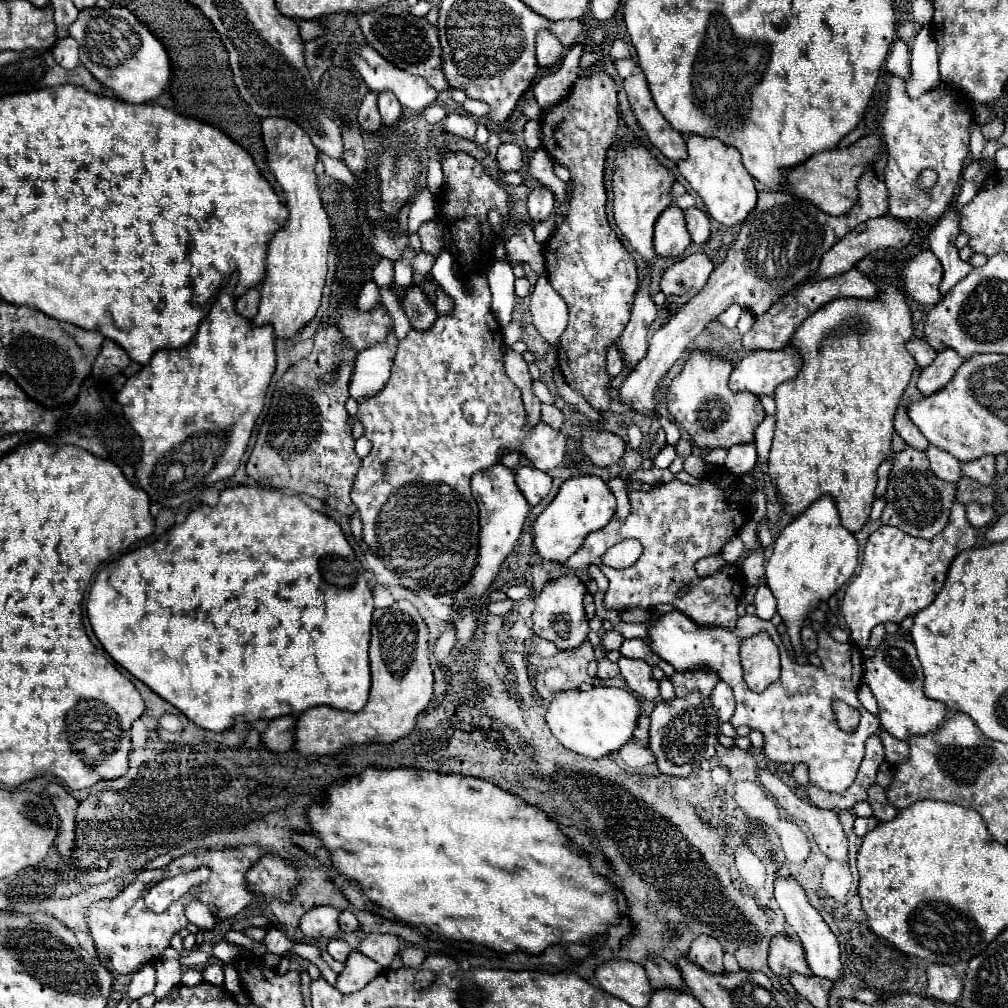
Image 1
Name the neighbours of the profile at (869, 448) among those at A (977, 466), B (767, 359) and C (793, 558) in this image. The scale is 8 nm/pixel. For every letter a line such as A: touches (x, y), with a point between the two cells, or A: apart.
A: apart
B: touches (797, 371)
C: touches (836, 507)

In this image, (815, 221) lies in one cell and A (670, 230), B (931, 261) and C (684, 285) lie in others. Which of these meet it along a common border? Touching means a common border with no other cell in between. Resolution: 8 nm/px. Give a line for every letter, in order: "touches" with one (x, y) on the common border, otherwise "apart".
A: apart
B: apart
C: touches (700, 290)

